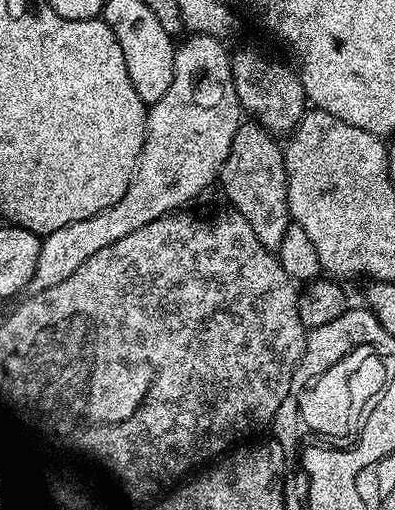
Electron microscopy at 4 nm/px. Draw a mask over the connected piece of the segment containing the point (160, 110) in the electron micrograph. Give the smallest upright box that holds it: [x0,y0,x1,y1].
[28,33,242,294]

